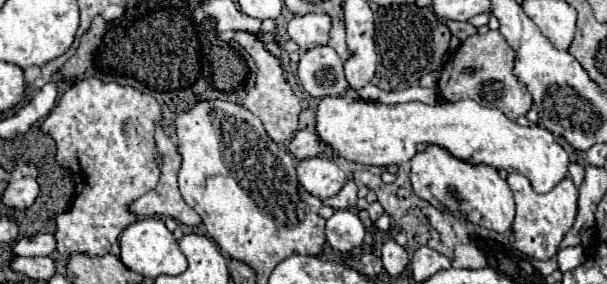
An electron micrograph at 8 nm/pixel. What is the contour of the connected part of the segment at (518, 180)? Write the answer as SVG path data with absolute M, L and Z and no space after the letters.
M510 173L506 181L516 201L516 219L512 225L512 233L516 237L514 247L534 259L554 257L560 247L560 241L564 239L564 235L568 233L568 229L574 225L574 219L576 219L576 201L578 201L576 185L572 183L570 177L566 177L552 191L540 195L532 189L530 181L520 173Z

